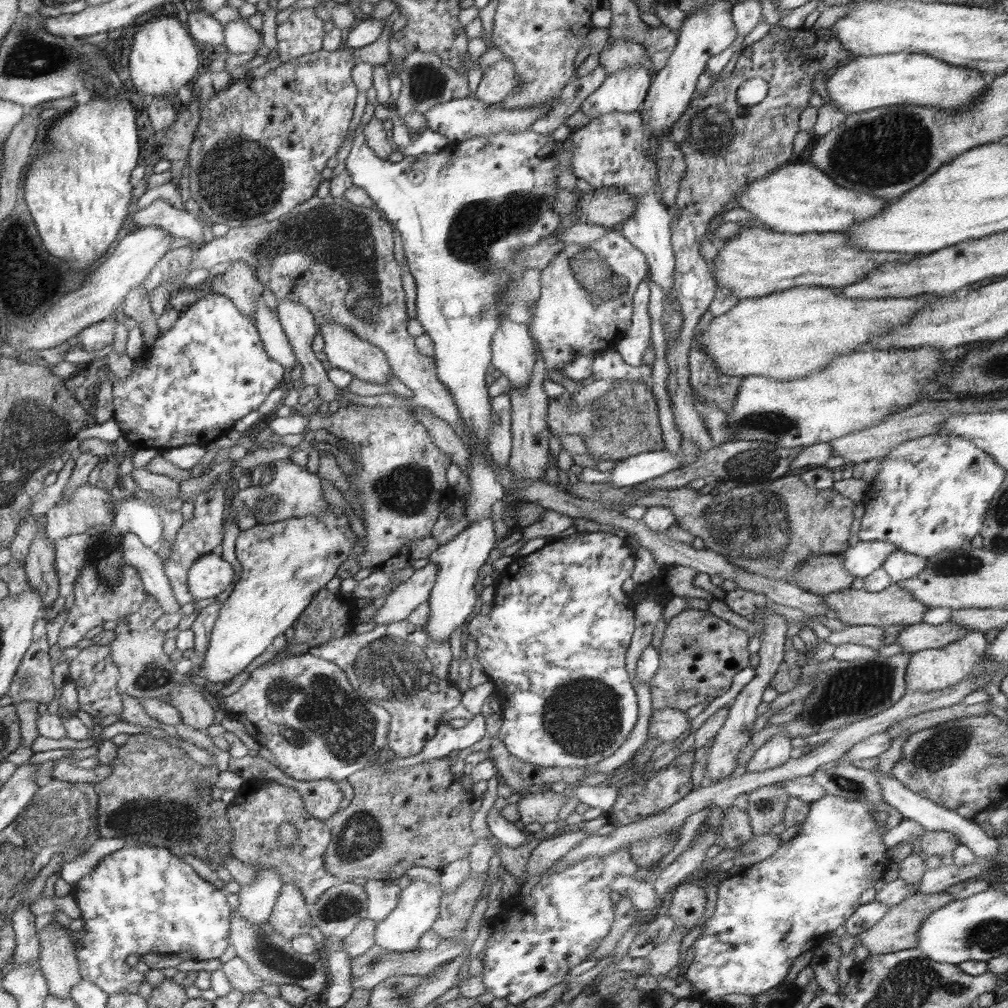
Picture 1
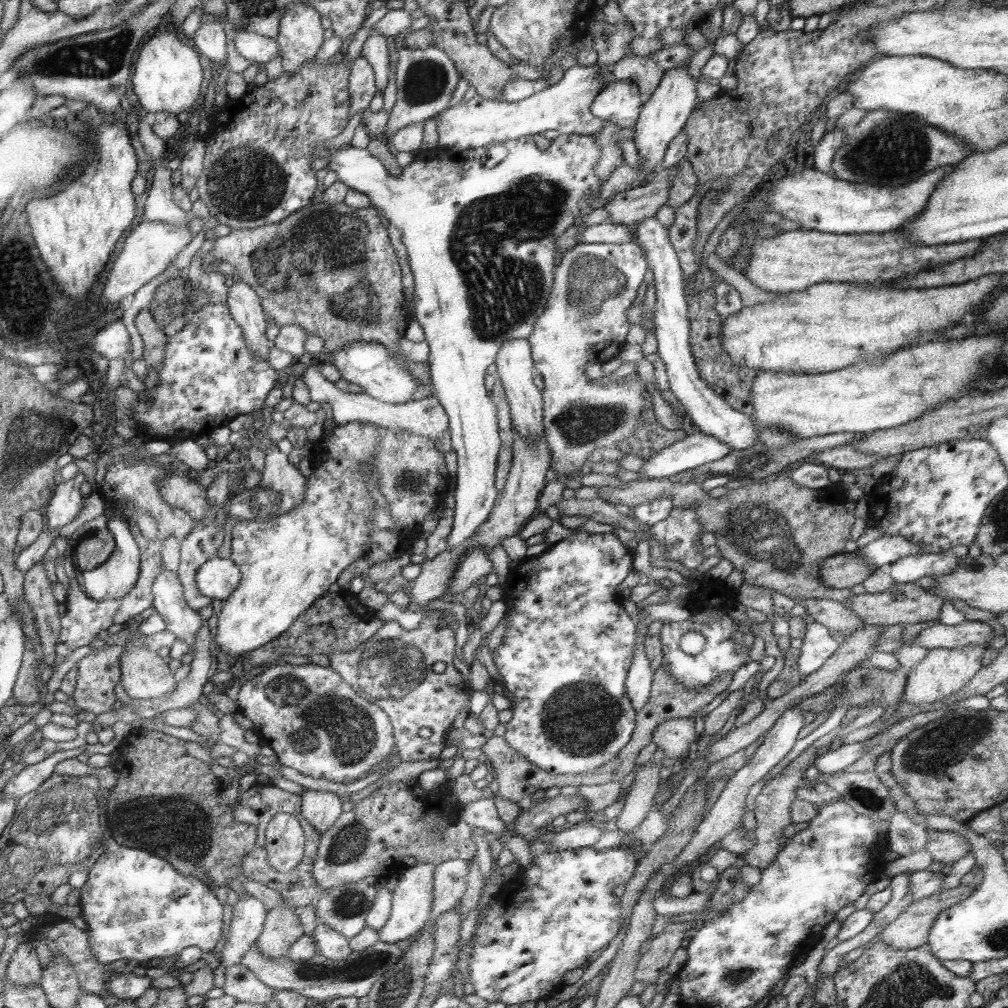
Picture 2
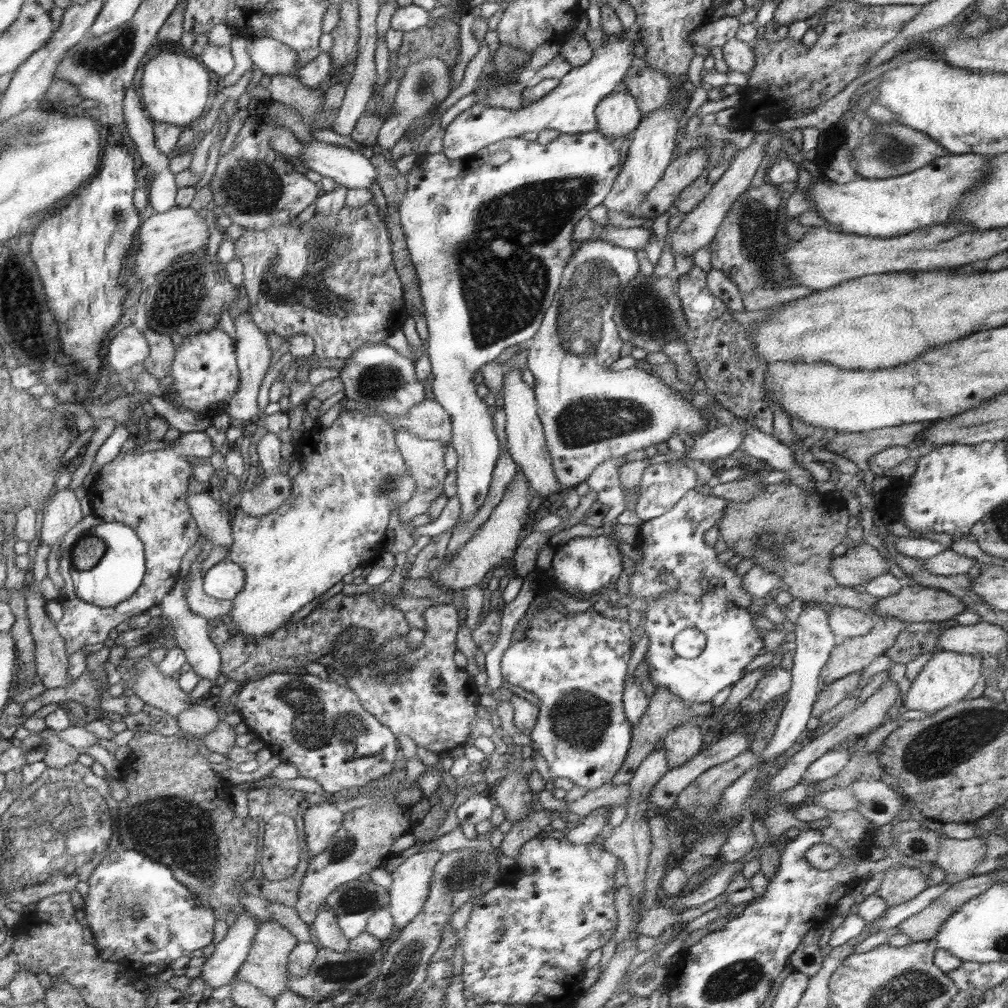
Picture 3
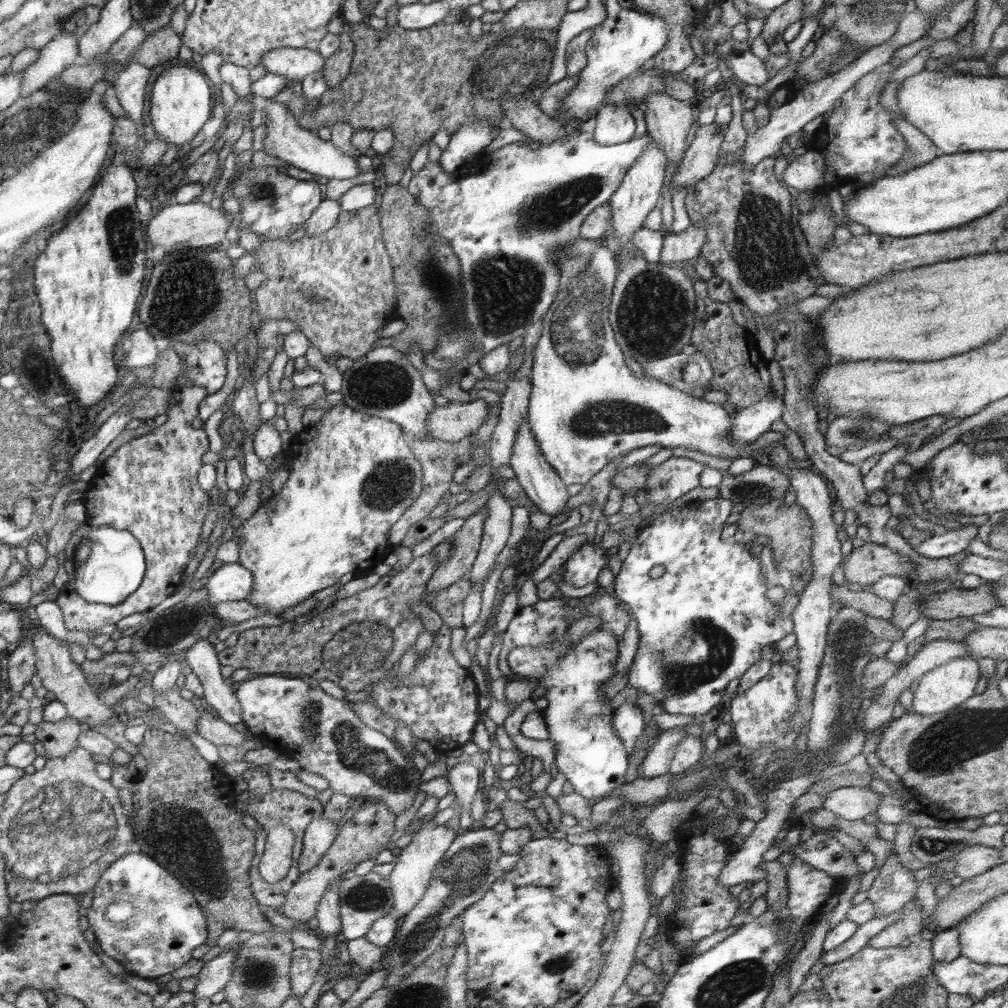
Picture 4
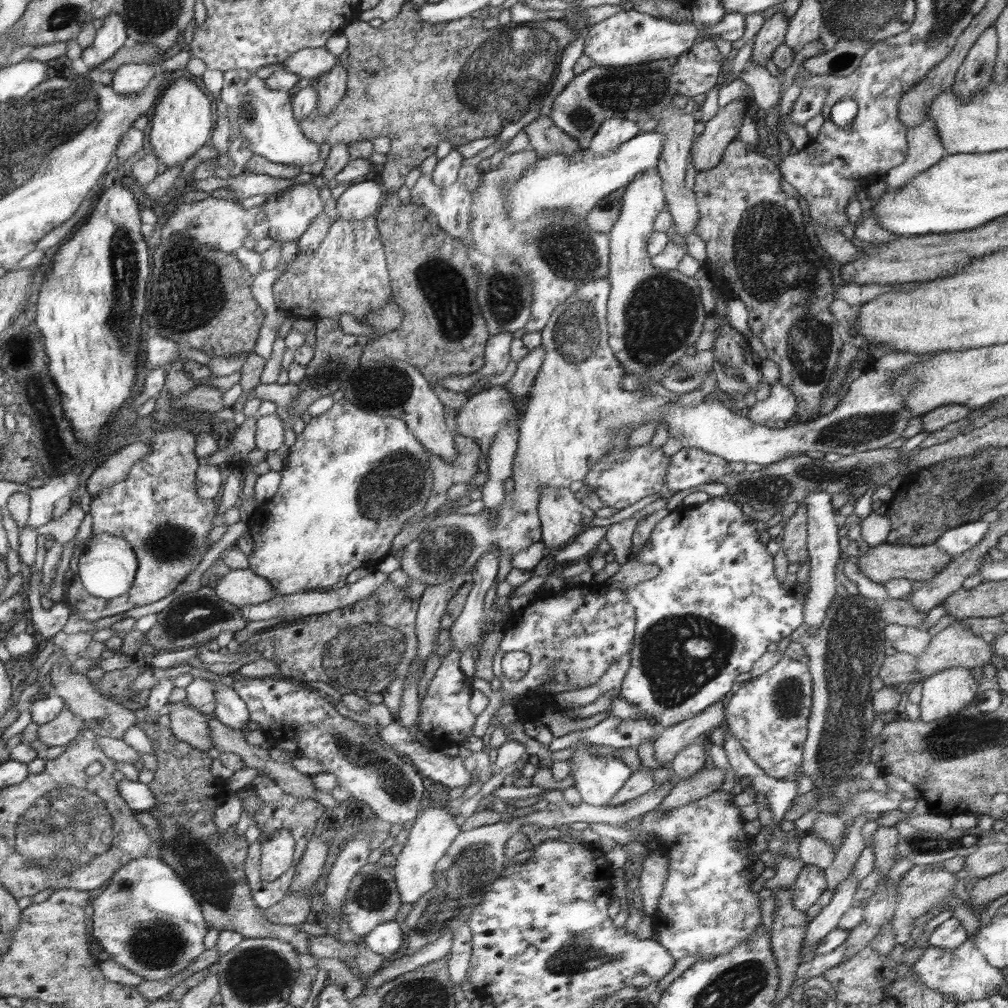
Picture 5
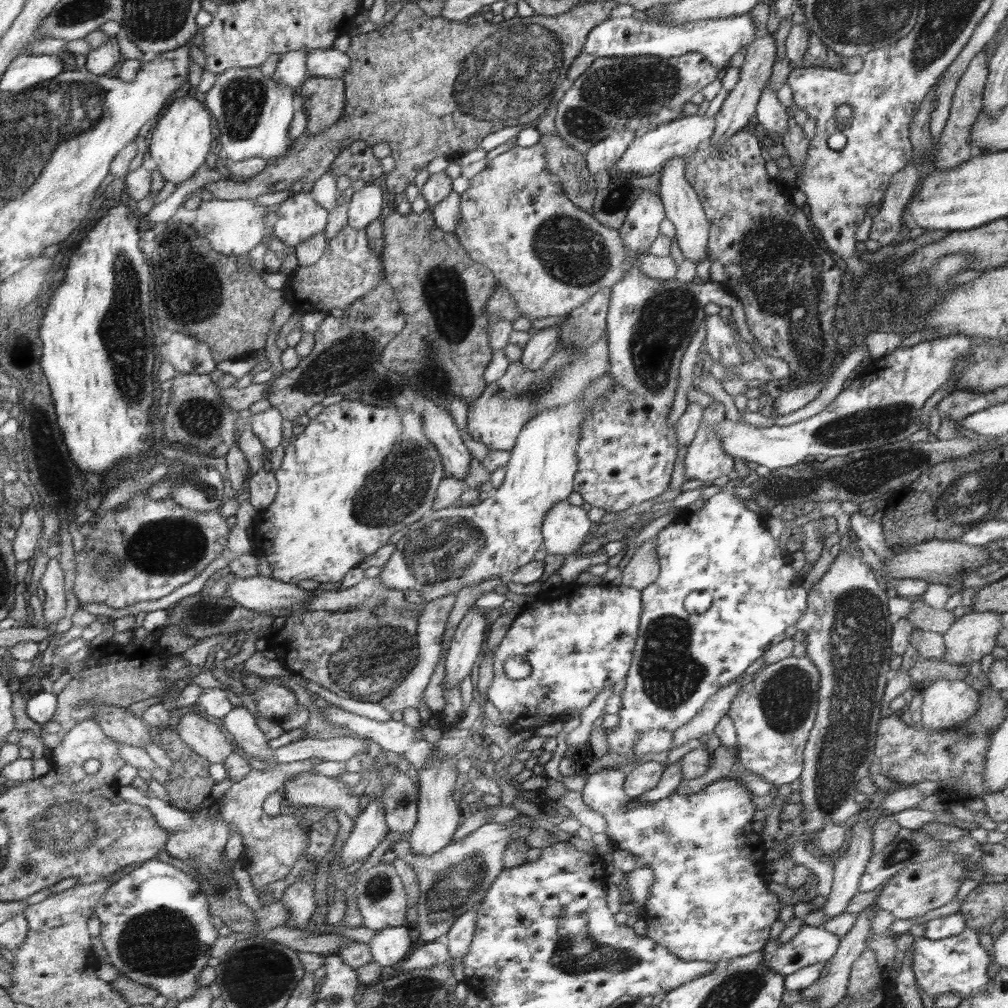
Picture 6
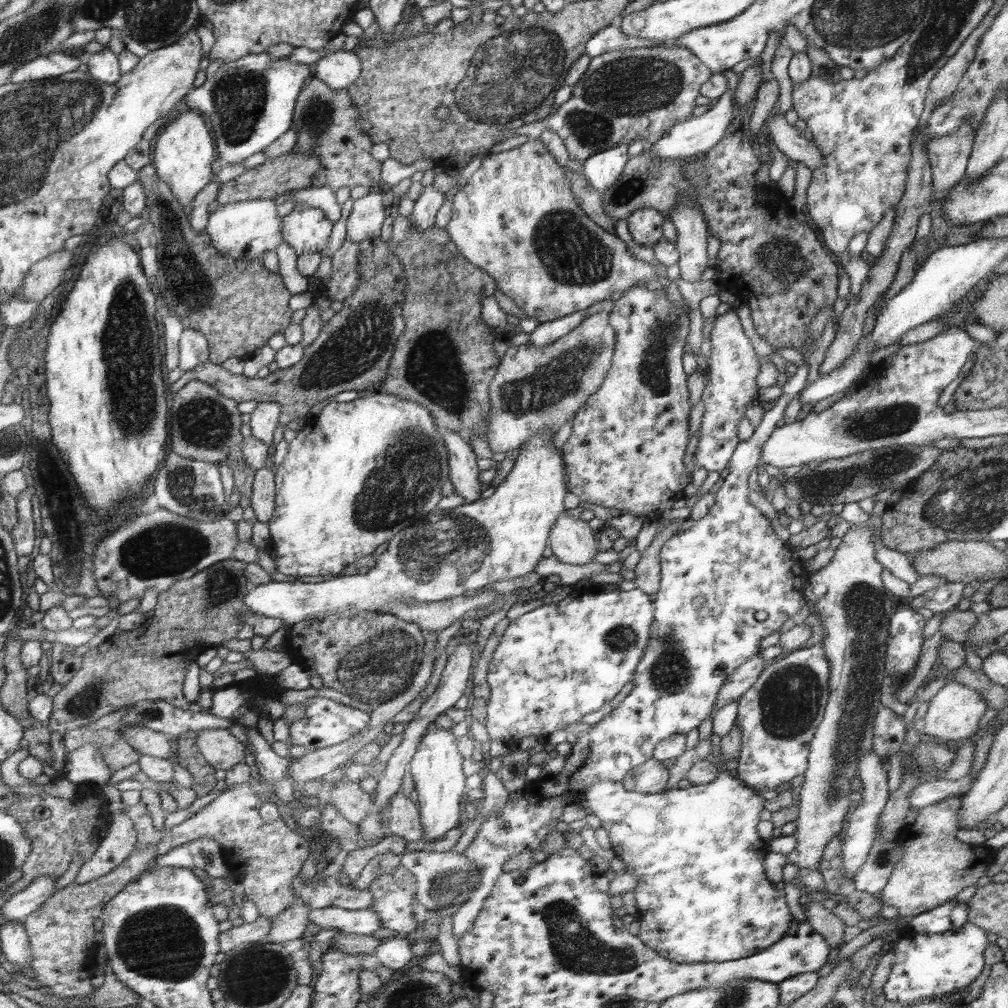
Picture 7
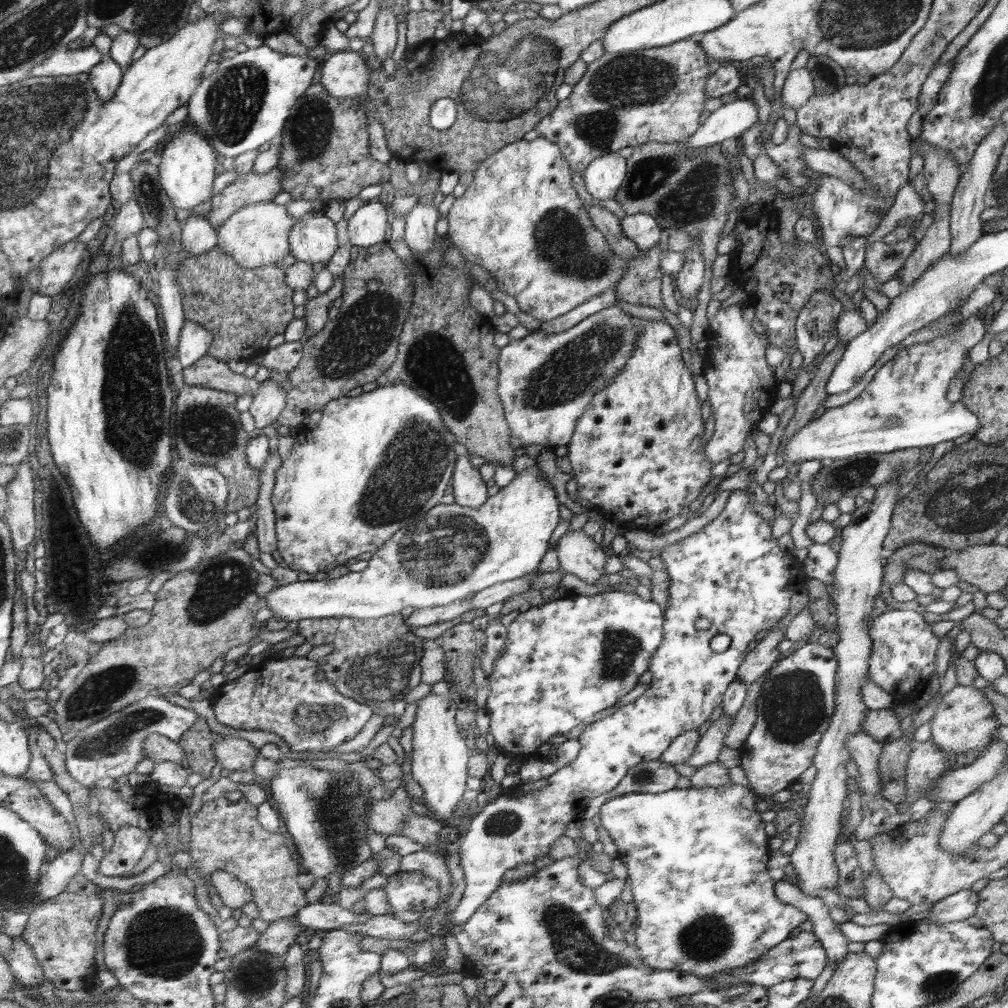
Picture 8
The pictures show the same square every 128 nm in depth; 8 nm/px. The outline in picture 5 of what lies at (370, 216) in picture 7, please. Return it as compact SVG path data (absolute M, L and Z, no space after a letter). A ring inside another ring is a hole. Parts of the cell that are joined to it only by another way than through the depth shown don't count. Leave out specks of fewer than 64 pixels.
M370 176L367 180L346 186L336 202L340 219L363 220L376 215L383 204L383 186Z

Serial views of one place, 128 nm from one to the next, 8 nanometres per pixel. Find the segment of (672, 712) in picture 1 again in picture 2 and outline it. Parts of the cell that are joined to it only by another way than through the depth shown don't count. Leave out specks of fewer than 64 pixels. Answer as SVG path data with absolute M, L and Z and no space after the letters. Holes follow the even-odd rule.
M676 718L662 721L652 732L652 742L663 750L665 758L684 761L701 735L697 719Z

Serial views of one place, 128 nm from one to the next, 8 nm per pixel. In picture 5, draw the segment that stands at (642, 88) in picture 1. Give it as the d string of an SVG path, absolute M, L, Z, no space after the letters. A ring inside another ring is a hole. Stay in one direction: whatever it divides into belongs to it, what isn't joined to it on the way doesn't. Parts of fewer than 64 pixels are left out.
M617 116L607 118L593 136L592 144L588 149L592 150L593 154L608 154L640 132L642 132L642 127L628 118Z

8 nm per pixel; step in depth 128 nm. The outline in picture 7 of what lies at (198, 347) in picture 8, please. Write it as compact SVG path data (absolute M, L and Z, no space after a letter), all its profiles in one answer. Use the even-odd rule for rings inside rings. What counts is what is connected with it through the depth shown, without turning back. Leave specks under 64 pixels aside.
M184 330L180 336L179 368L189 371L209 360L210 346L206 336L198 330Z

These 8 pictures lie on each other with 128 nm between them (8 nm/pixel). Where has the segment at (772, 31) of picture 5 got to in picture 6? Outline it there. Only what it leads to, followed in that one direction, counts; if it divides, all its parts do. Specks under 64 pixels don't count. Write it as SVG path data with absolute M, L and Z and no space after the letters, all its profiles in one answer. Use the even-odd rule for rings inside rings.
M767 33L764 36L756 38L756 40L752 41L750 46L747 46L745 50L745 61L740 67L738 82L728 93L720 110L714 116L717 125L715 126L714 134L708 141L710 145L723 145L723 142L726 142L733 134L751 126L750 118L754 116L760 95L762 91L767 88L774 63L777 60L777 50L774 39L774 37L770 37Z

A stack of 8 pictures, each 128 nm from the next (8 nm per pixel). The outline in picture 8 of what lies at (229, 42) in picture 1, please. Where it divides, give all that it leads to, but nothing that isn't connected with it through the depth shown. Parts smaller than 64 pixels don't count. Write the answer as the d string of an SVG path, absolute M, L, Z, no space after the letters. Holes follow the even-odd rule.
M358 51L332 53L320 60L317 81L334 98L349 98L361 103L369 89L366 56Z

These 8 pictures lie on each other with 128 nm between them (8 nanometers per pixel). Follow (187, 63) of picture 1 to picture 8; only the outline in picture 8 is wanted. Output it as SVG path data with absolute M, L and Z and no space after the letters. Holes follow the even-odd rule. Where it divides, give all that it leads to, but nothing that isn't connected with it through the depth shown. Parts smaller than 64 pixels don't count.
M188 128L180 131L172 141L166 143L160 154L159 181L160 186L166 191L166 195L173 200L174 207L178 210L196 208L198 204L206 202L212 196L212 184L214 184L214 168L216 168L215 147L204 138L197 128Z

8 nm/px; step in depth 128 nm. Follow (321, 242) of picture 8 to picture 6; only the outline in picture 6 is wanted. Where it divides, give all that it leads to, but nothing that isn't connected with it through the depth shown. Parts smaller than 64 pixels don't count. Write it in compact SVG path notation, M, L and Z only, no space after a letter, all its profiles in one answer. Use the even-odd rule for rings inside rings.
M304 189L293 192L288 200L279 204L278 211L270 216L274 219L272 234L293 249L324 232L328 222L328 212L318 205L311 192Z

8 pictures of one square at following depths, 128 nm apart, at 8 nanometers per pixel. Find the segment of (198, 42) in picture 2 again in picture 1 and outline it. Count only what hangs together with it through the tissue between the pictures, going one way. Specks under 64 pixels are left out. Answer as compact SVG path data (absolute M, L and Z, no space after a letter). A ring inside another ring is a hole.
M190 6L188 17L189 33L204 46L225 44L225 26L222 26L211 13L200 12L197 6Z

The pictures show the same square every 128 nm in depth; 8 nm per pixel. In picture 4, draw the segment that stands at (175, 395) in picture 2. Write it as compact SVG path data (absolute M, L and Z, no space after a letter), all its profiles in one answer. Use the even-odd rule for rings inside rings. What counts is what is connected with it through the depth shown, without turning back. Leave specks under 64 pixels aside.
M203 341L188 348L187 378L194 386L201 386L209 394L220 390L226 380L227 353L222 344Z

